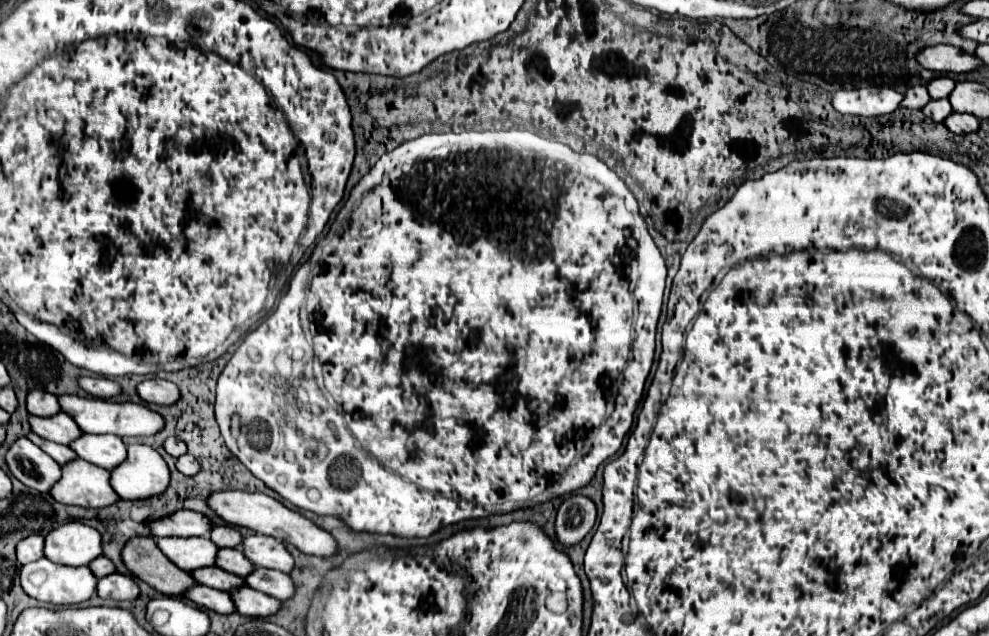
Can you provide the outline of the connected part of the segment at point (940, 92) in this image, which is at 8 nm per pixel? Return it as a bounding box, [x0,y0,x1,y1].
[926,76,954,100]

